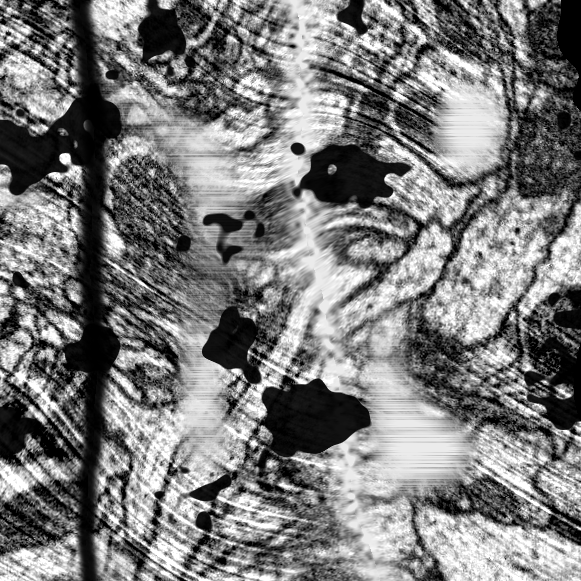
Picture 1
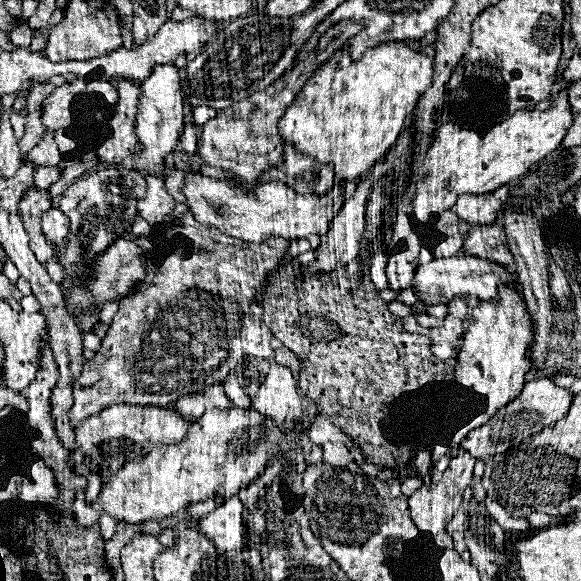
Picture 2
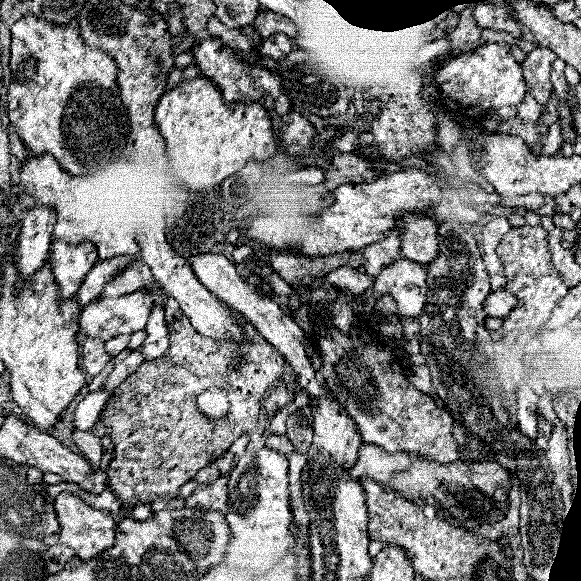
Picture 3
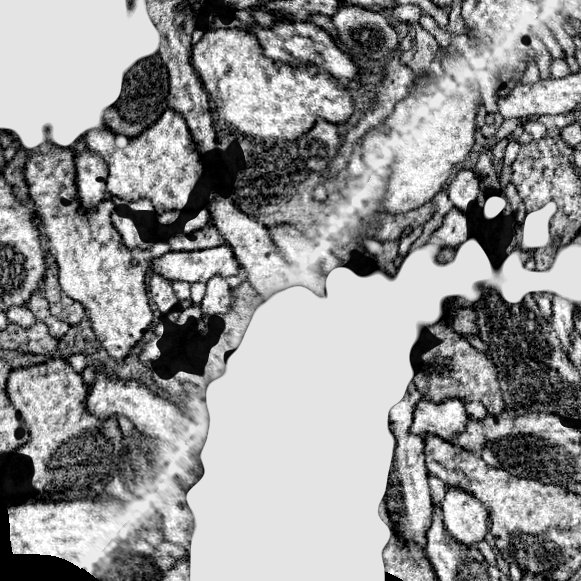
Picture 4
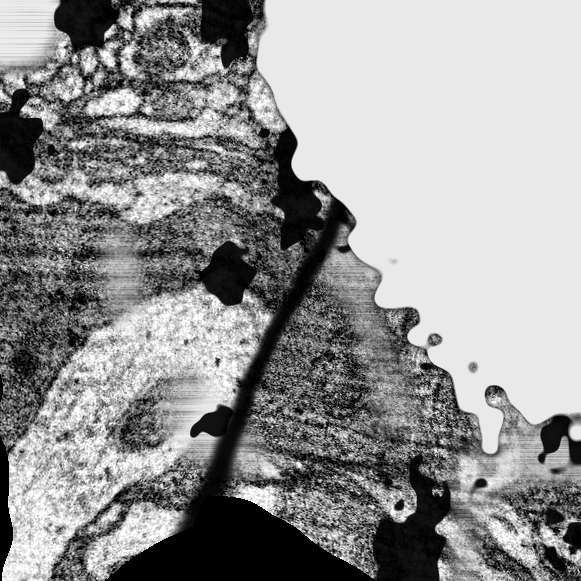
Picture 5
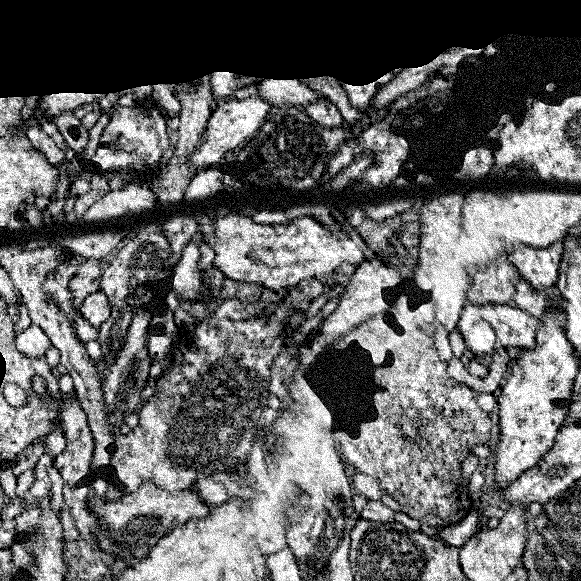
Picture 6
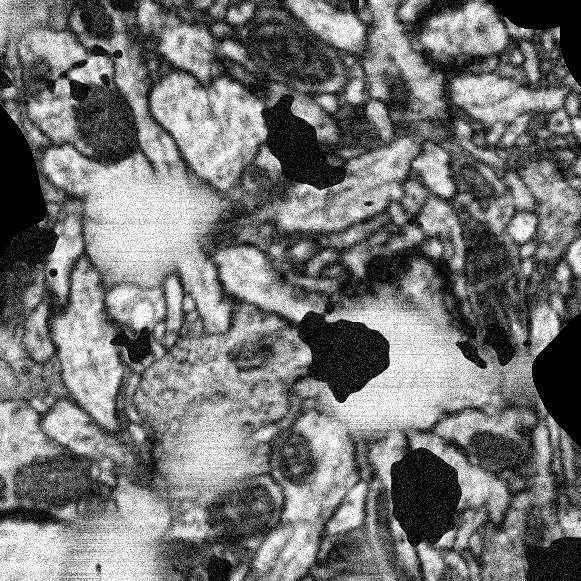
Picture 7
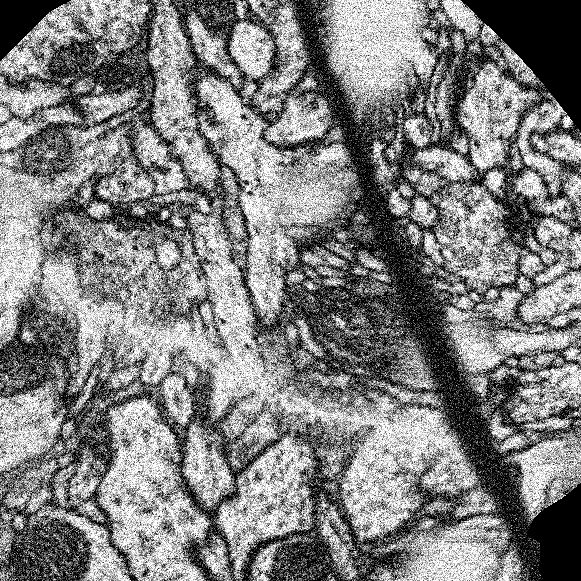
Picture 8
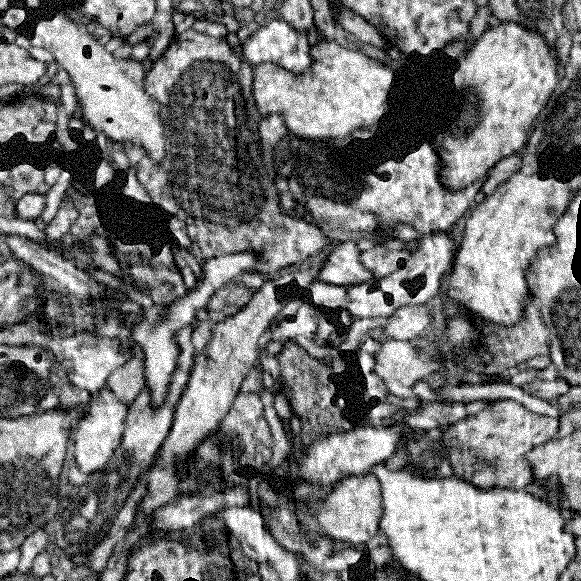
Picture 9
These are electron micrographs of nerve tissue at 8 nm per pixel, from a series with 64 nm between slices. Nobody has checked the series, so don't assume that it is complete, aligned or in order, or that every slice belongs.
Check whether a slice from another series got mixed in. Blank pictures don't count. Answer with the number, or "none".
5

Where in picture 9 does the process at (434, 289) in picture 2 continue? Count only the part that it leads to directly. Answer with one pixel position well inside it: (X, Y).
(210, 178)

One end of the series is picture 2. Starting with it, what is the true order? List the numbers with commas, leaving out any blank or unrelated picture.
2, 6, 7, 3, 4, 8, 1, 9

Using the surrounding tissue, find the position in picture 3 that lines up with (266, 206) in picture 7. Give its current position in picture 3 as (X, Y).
(231, 213)

